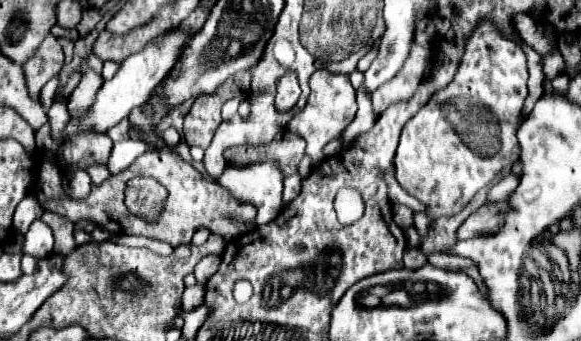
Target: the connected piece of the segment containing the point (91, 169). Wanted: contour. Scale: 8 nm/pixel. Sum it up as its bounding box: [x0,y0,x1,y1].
[86,163,110,185]

